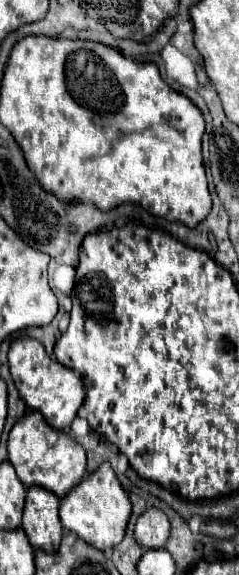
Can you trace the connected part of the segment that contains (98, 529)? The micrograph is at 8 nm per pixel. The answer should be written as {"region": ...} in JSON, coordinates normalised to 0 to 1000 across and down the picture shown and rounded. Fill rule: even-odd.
{"region":[[[427,805],[393,823],[360,826],[343,840],[326,840],[326,847],[276,857],[251,871],[259,917],[310,923],[335,937],[410,955],[460,955],[510,941],[544,892],[552,892],[552,875],[527,854],[510,850],[502,837],[485,833],[460,805]]]}

